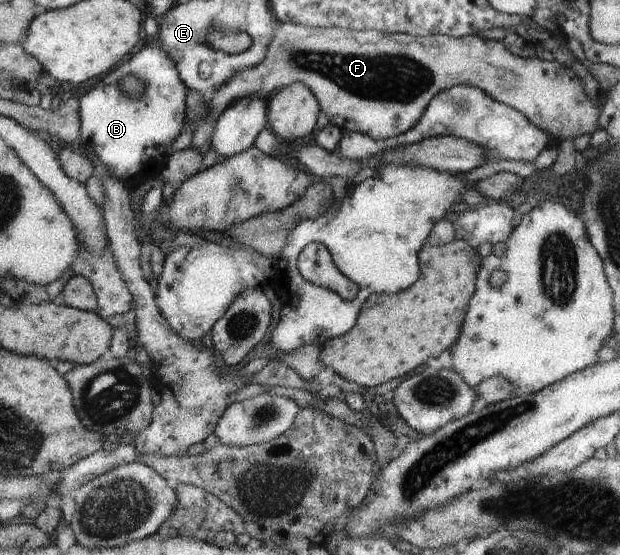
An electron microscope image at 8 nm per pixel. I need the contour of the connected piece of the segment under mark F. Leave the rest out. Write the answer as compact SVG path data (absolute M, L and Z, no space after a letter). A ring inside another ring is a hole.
M281 23L281 25L277 25L277 27L273 29L273 39L271 39L269 49L267 49L267 53L265 53L265 59L263 59L259 65L251 67L251 69L241 69L241 71L237 71L237 73L235 73L235 75L233 75L227 83L223 83L223 85L217 89L217 93L213 95L213 99L205 103L205 105L207 105L207 113L209 113L209 115L205 115L205 117L197 119L197 123L193 121L193 129L190 129L190 126L188 125L188 131L191 132L191 137L193 137L191 146L195 149L195 151L199 151L199 153L203 156L207 153L207 151L209 151L212 147L211 133L214 132L214 125L216 124L217 119L219 119L219 116L223 113L223 111L225 111L225 109L227 109L227 107L229 107L229 105L231 105L231 103L239 101L241 97L261 97L261 99L267 100L280 88L289 87L289 85L293 85L293 83L303 83L303 85L310 87L311 93L313 93L315 99L317 99L317 103L319 103L320 110L327 114L329 123L336 125L345 131L360 131L361 133L376 140L389 139L401 135L405 133L405 131L409 131L411 127L415 127L415 125L417 125L417 121L419 121L421 115L423 115L423 111L425 111L433 97L435 97L437 93L447 91L447 89L451 89L451 87L455 87L456 85L471 84L473 87L481 89L481 91L489 95L491 99L494 99L499 103L504 103L505 105L515 109L515 111L519 111L519 113L523 113L523 115L525 115L525 117L533 123L535 128L545 131L549 139L555 144L559 144L567 139L575 139L585 134L591 136L599 129L599 114L602 110L602 108L597 105L597 100L585 93L584 82L581 80L581 77L573 72L571 67L565 67L565 65L561 65L561 63L557 63L557 61L539 59L539 57L517 57L517 55L513 55L513 53L505 47L505 43L502 43L502 41L486 39L485 37L481 37L481 35L463 36L457 38L445 34L431 34L423 37L417 37L409 36L406 33L370 32L369 29L339 29L338 27L325 29L303 27L303 25L295 25L294 23ZM513 77L515 77L515 79L519 77L519 89L517 89L517 85L513 87Z

